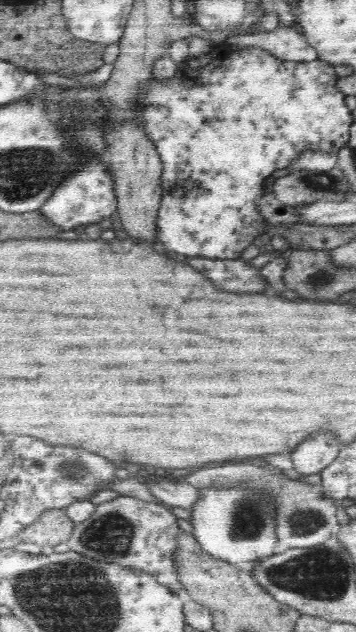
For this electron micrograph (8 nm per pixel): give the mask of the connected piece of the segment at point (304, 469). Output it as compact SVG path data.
M318 432L316 436L304 440L300 448L292 452L293 469L305 476L321 473L339 456L340 448L332 434Z

